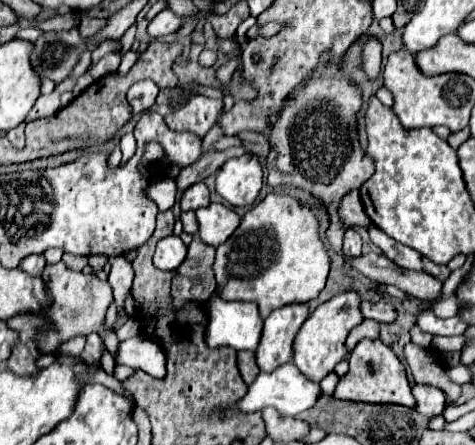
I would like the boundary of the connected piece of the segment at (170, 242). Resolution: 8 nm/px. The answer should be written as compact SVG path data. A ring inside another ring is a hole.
M169 235L157 243L153 263L163 271L173 271L185 261L185 255L187 255L187 245L181 241L181 237Z

